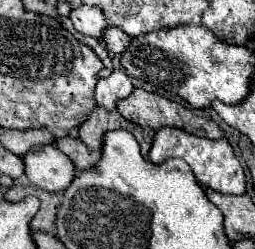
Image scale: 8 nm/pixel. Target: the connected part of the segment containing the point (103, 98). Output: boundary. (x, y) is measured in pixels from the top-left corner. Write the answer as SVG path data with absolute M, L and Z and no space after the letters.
M113 71L109 77L99 79L95 89L95 99L101 107L115 109L115 103L119 99L125 99L131 93L133 93L133 85L129 77L123 71Z

